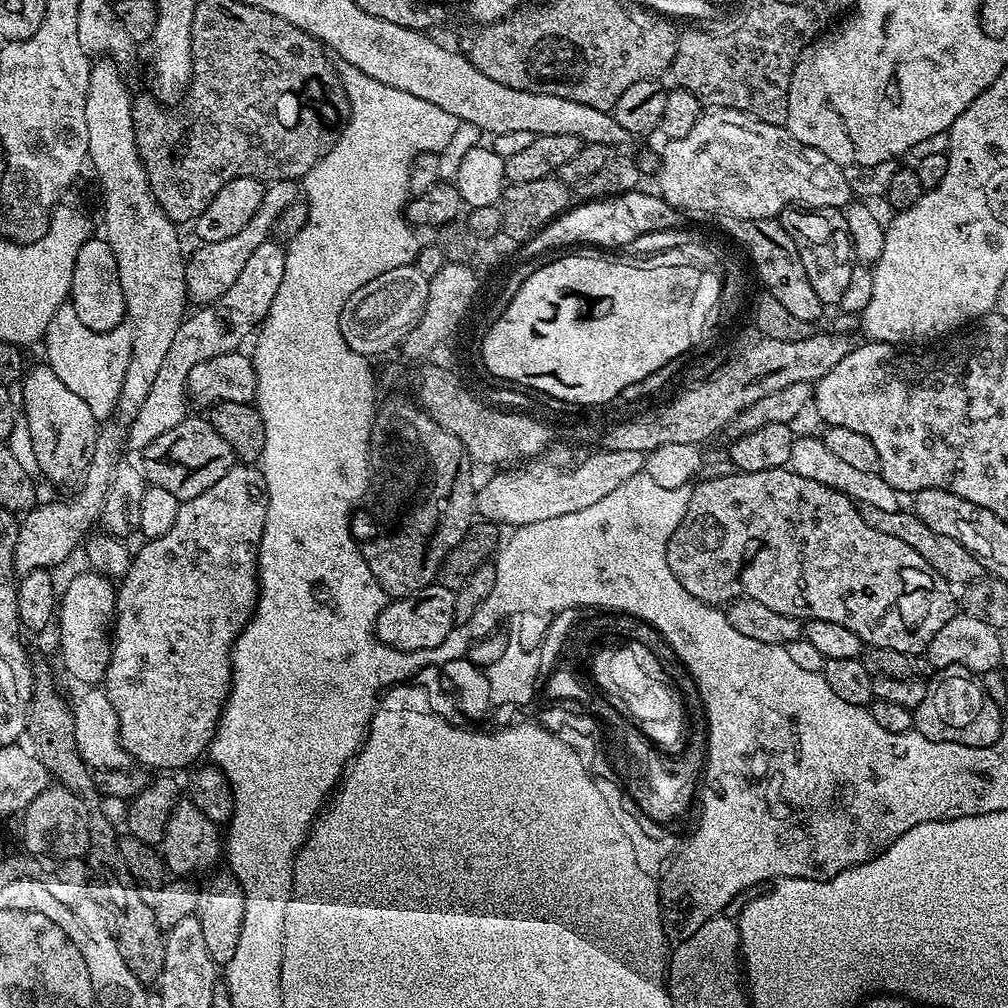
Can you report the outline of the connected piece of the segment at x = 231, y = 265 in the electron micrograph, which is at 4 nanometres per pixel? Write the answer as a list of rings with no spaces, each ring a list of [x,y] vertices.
[[[274,180],[264,189],[262,206],[258,208],[258,214],[246,222],[238,234],[231,238],[225,238],[223,242],[201,243],[200,249],[187,259],[185,270],[185,284],[188,290],[189,301],[194,305],[208,306],[210,302],[215,303],[223,297],[238,280],[238,275],[242,274],[243,267],[250,262],[250,254],[258,250],[258,246],[269,243],[273,235],[279,216],[287,207],[298,200],[298,184],[295,180]]]

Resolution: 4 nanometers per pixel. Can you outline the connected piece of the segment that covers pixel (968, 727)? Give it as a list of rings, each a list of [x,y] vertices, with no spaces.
[[[950,666],[931,673],[928,685],[924,688],[924,697],[920,705],[914,708],[914,728],[926,738],[934,742],[954,742],[971,748],[985,748],[990,746],[1000,737],[1002,725],[1000,725],[1001,705],[995,704],[986,693],[984,685],[968,668],[962,666]]]

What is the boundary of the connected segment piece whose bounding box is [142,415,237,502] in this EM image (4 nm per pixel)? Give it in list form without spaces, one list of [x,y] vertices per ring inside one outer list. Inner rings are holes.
[[[192,415],[178,422],[174,430],[162,434],[162,438],[154,438],[154,442],[150,442],[150,446],[143,449],[142,456],[150,463],[164,467],[158,484],[181,502],[198,498],[198,494],[210,490],[210,486],[214,486],[214,482],[218,482],[218,478],[222,478],[222,474],[226,474],[226,470],[230,470],[237,463],[230,442],[226,442],[226,438],[222,438],[222,434],[214,430],[211,419],[204,417],[203,420],[200,416]]]

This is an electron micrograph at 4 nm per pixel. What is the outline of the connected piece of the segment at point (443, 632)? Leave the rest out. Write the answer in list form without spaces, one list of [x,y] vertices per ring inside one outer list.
[[[438,582],[427,584],[409,596],[392,598],[376,619],[376,638],[380,643],[403,652],[417,652],[438,646],[452,633],[456,622],[456,594]]]

